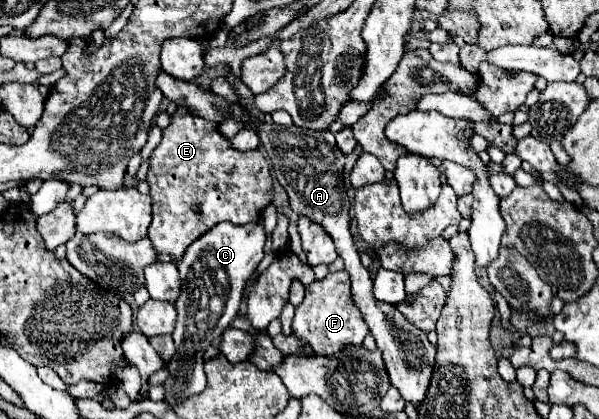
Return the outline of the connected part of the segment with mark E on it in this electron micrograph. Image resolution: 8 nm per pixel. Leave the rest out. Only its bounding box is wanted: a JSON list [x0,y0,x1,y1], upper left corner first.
[147,106,273,262]

